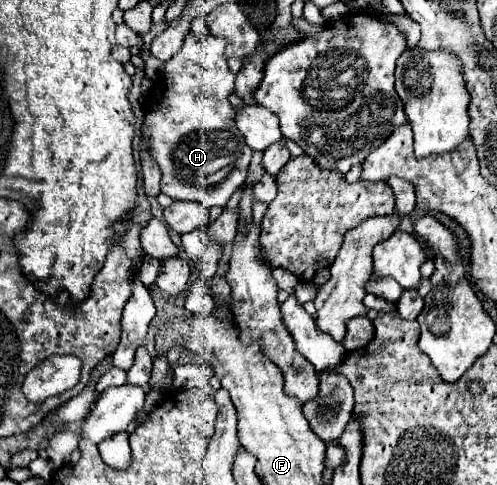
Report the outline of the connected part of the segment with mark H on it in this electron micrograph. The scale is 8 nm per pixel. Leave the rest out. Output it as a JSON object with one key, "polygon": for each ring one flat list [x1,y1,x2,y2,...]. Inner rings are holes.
{"polygon":[[188,33,182,49,166,63,162,83,154,89,148,103,146,127,150,133,150,153,162,171,162,193,172,199,198,201,206,209,220,205,224,207,232,193,244,183,252,151,248,149,244,135,236,127,236,109,228,97,234,93,234,75,226,63,226,41,216,35]]}

